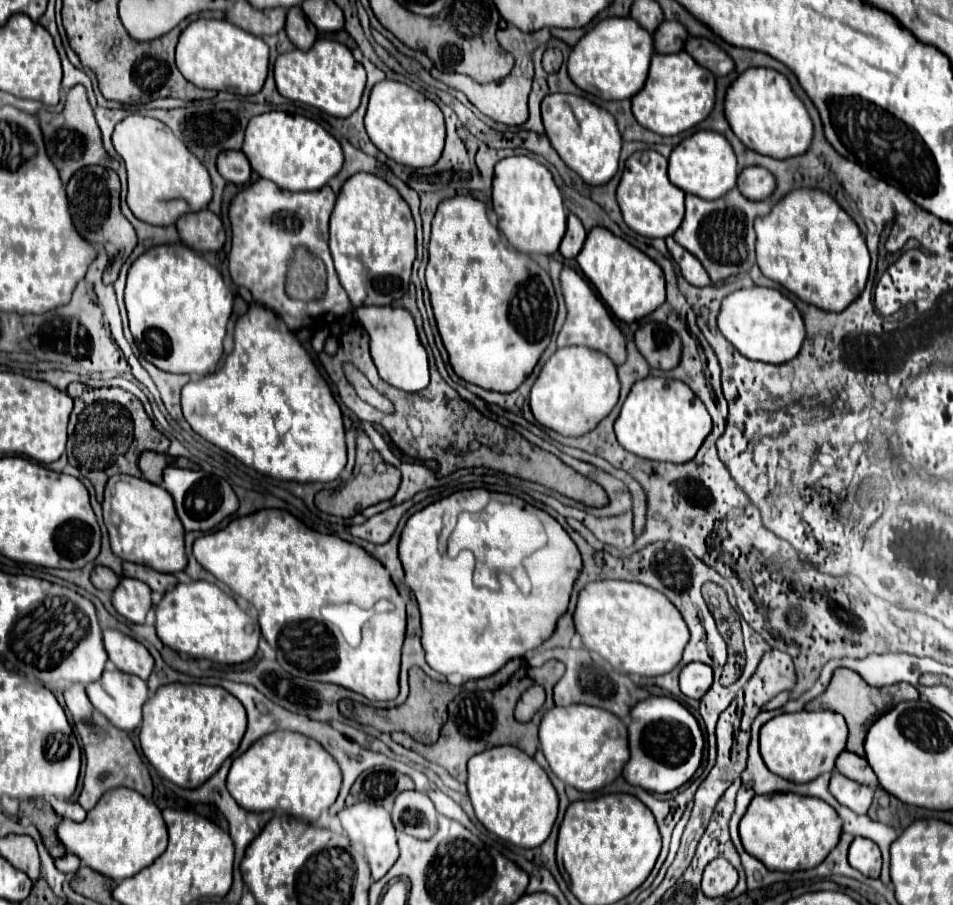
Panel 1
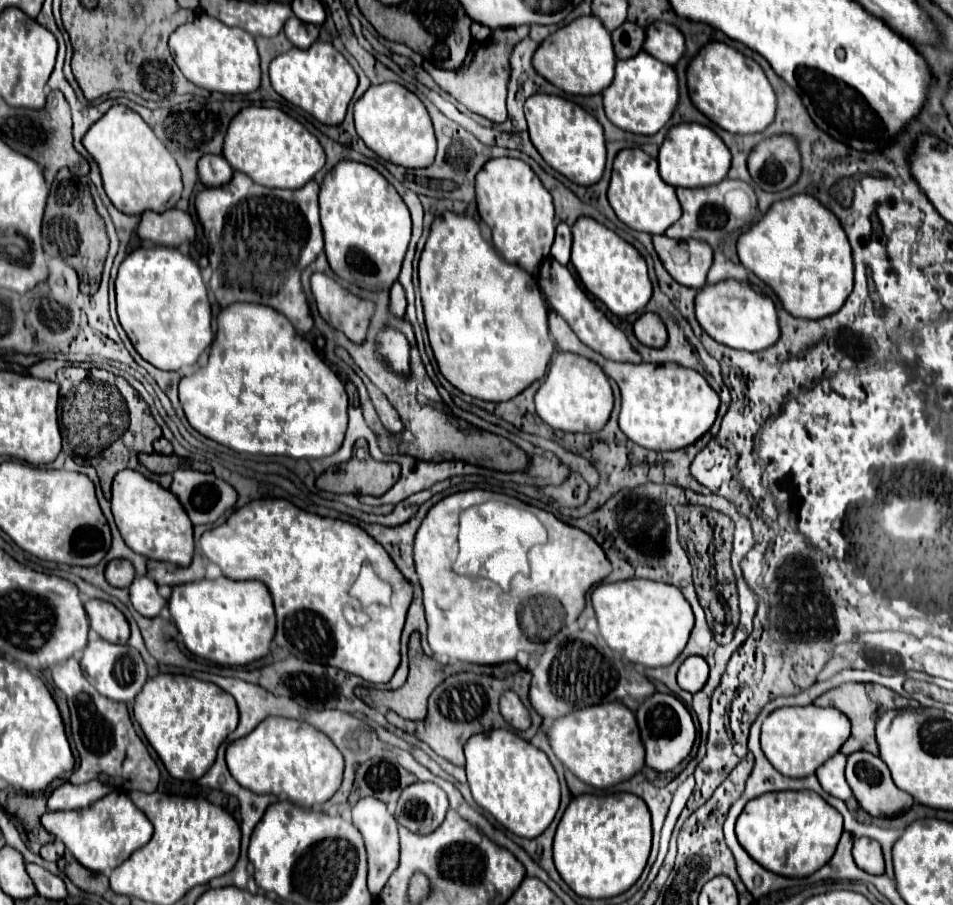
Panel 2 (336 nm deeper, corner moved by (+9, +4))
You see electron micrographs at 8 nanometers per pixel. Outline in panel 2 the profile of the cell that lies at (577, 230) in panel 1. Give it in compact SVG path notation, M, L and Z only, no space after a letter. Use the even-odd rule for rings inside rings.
M558 223L556 227L556 239L552 245L552 257L562 263L568 265L570 261L570 247L572 247L572 231L566 223Z

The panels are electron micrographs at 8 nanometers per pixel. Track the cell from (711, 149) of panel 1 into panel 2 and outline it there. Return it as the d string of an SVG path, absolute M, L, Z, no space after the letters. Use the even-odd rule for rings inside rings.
M700 123L672 125L657 156L660 177L672 187L708 187L720 183L730 169L730 151L724 141Z

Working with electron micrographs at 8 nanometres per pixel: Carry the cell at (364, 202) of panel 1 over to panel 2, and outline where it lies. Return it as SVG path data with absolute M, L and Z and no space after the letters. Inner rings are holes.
M340 161L320 185L324 251L332 271L368 291L390 289L410 243L410 211L398 191L370 165Z

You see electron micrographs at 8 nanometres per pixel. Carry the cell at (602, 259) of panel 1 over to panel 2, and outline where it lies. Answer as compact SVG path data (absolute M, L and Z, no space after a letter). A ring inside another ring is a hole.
M580 217L572 225L572 235L572 265L584 287L594 297L598 297L614 315L624 317L644 309L652 297L652 283L644 257L614 231L590 217Z

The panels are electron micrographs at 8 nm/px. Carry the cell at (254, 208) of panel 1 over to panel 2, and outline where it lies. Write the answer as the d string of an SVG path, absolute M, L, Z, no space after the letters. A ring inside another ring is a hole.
M236 171L232 181L224 187L204 189L196 195L196 215L202 223L204 235L210 245L208 261L212 269L210 291L214 293L220 307L228 307L236 301L262 303L280 311L300 335L312 329L312 321L298 321L298 271L310 265L316 255L324 249L324 239L320 219L318 219L318 183L308 181L302 189L268 189L256 185L248 175Z

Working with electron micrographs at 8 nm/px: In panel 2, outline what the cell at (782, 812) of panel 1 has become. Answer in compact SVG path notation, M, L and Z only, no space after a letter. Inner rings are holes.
M812 791L764 793L744 807L736 821L736 835L746 853L768 871L784 877L808 877L834 855L842 835L842 819Z

